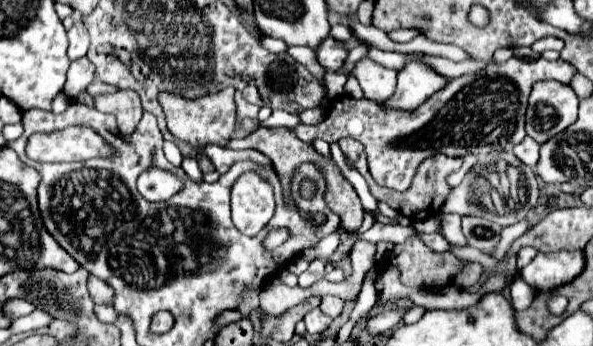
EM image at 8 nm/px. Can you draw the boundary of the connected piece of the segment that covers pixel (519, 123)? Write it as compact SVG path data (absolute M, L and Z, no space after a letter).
M511 58L503 64L491 64L481 72L453 78L443 90L433 94L417 110L391 110L383 104L367 98L355 100L347 94L331 100L325 120L315 126L299 124L291 132L313 146L317 138L325 142L337 142L343 136L351 136L365 146L367 166L379 186L391 190L407 190L419 164L433 156L465 156L465 154L489 154L491 150L511 150L525 138L525 108L533 82L559 80L571 82L575 68L563 60L523 60Z

